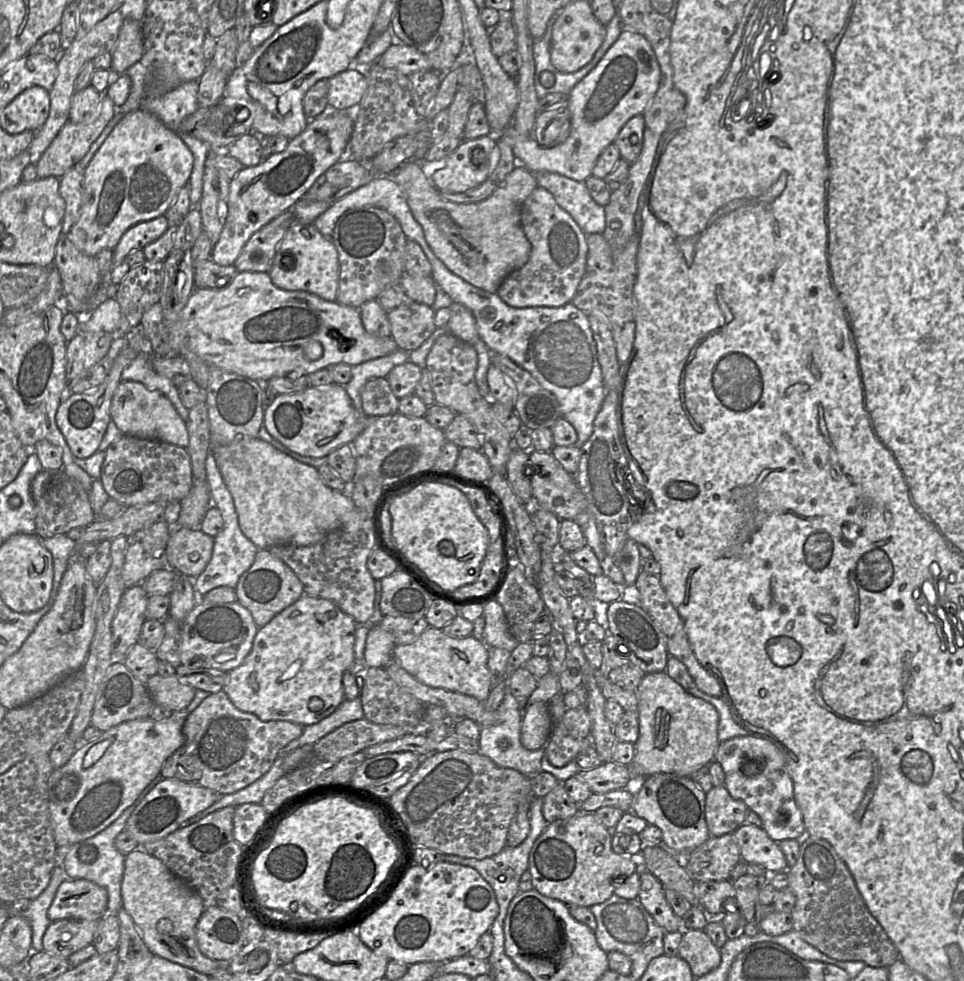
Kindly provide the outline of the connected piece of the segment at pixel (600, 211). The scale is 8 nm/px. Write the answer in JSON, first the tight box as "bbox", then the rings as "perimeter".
{"bbox":[534,172,605,234],"perimeter":[[[553,172],[534,173],[537,186],[549,191],[586,234],[602,234],[605,229],[605,206],[597,204],[584,182]]]}

